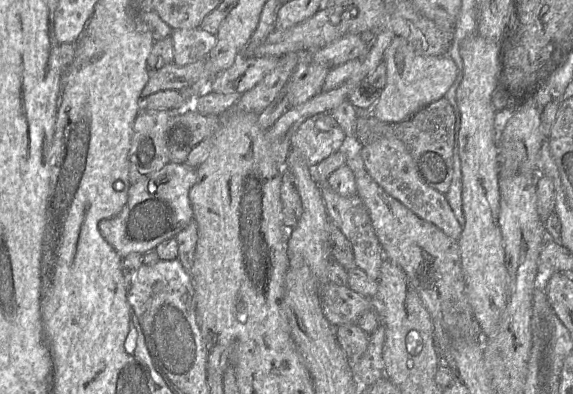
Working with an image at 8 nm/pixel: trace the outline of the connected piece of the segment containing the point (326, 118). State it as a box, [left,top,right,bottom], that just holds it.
[290,112,346,166]

